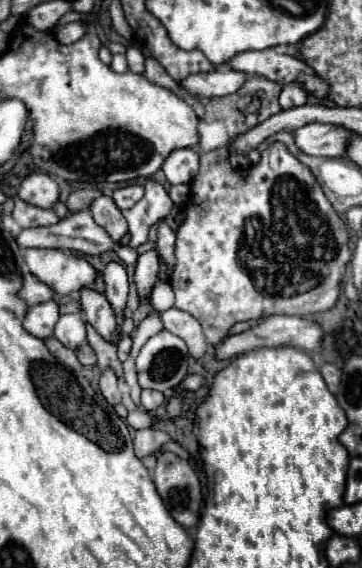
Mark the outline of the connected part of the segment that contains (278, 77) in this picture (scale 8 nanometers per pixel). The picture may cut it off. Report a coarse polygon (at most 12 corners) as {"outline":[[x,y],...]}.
{"outline":[[273,48],[243,52],[227,64],[283,86],[297,82],[325,100],[325,80],[305,62]]}

